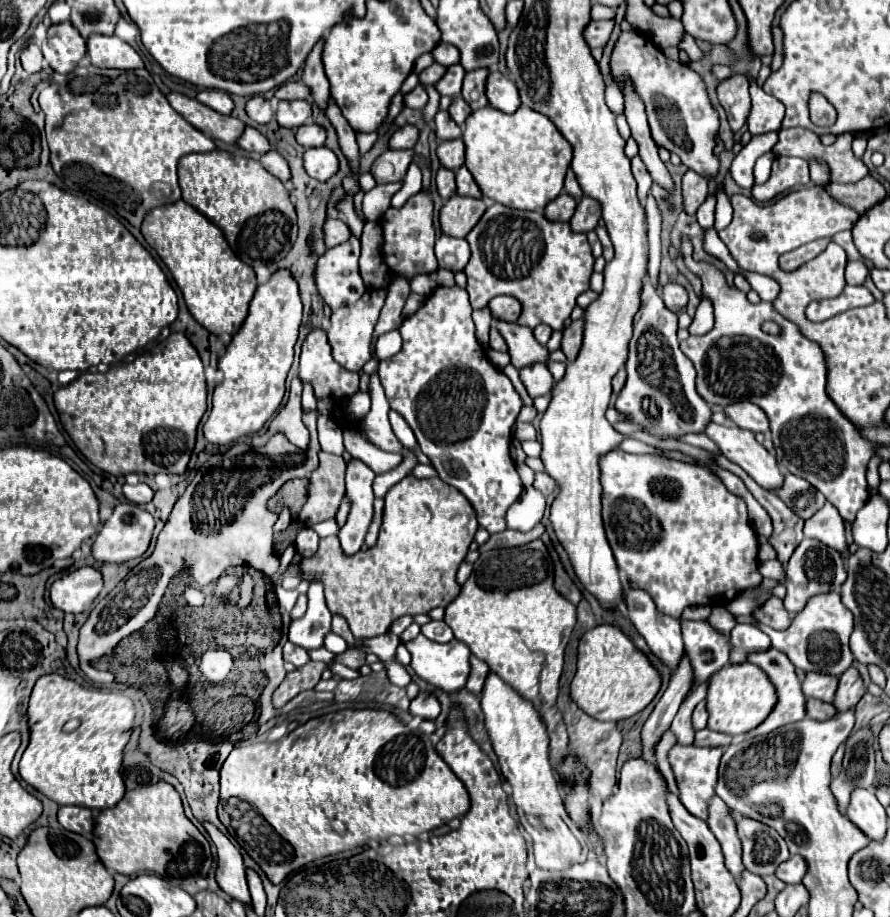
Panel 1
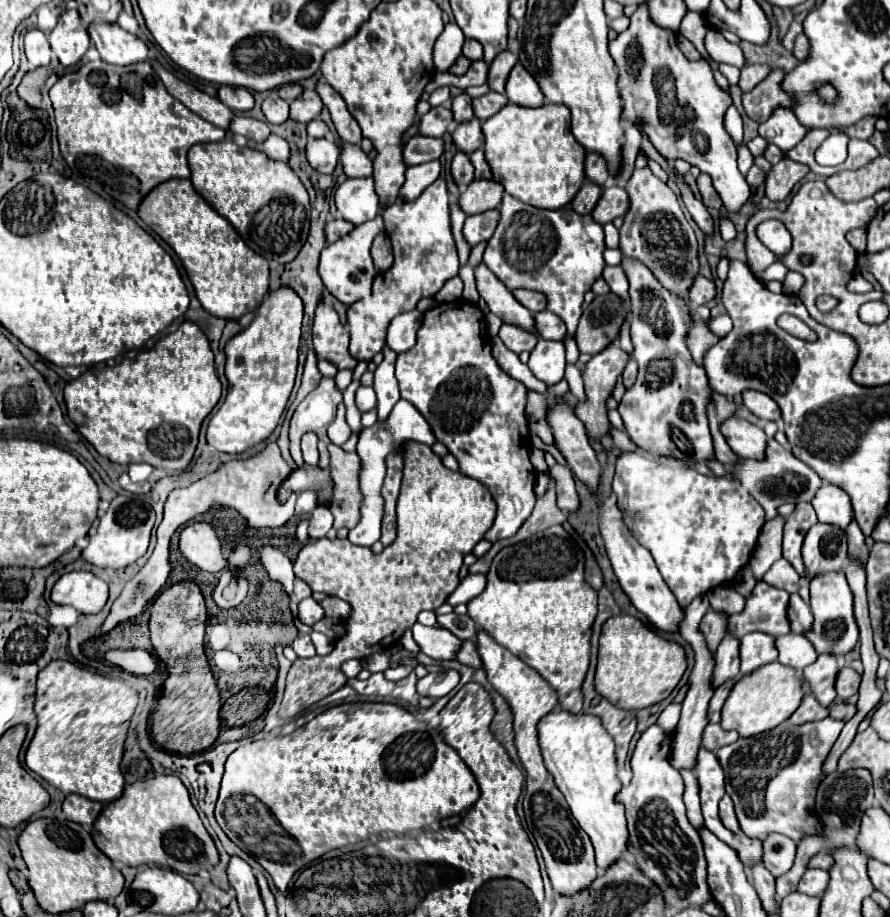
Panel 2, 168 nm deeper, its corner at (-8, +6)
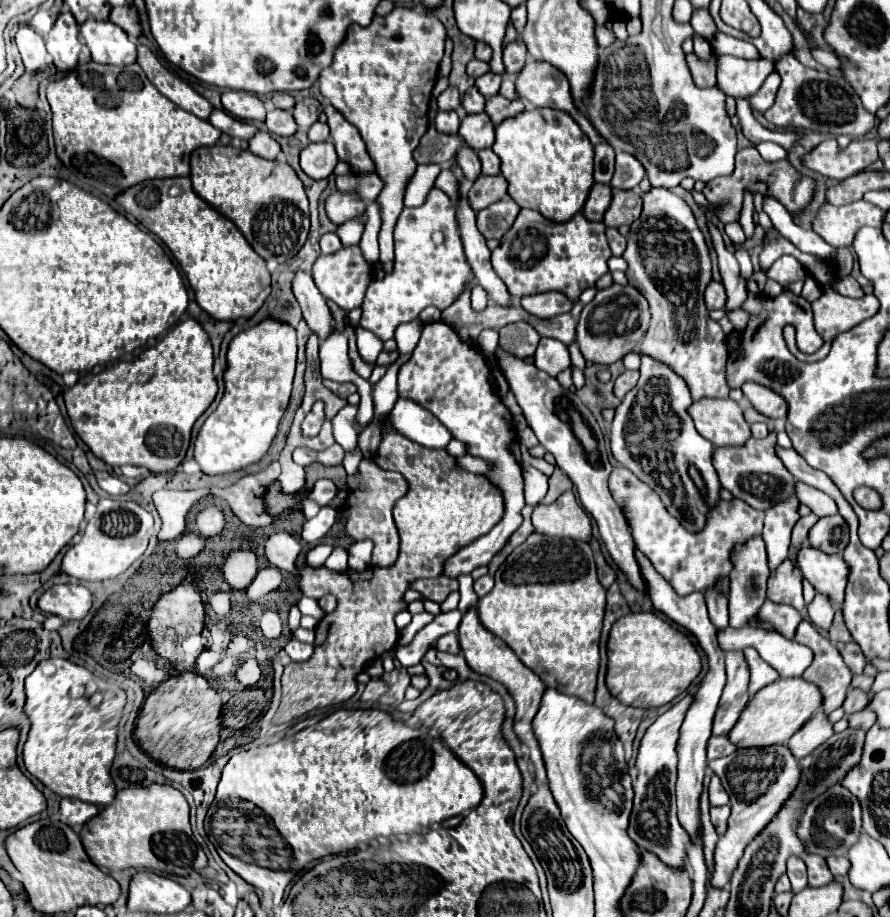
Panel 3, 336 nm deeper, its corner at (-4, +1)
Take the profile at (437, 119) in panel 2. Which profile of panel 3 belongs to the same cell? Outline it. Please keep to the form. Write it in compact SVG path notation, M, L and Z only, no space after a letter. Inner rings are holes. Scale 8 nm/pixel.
M439 112L437 118L435 118L435 126L439 132L445 132L445 134L457 134L459 130L459 114L457 112Z

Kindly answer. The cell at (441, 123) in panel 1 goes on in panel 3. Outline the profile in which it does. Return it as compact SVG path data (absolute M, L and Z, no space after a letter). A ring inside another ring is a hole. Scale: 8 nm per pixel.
M471 86L463 94L463 108L467 112L483 112L485 110L485 96L477 90L477 86Z

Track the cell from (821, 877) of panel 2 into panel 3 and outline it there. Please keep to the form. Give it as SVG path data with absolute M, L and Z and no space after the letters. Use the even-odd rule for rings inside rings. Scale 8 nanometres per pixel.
M807 854L803 858L803 862L807 864L807 874L809 874L809 886L821 886L821 884L829 884L829 880L833 880L833 874L829 872L829 866L825 862L823 856L817 854Z

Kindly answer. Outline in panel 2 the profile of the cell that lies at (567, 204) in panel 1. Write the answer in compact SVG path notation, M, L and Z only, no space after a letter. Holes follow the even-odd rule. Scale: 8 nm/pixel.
M585 181L583 187L581 187L581 191L577 193L577 197L571 201L573 211L579 213L579 215L589 215L593 211L593 207L597 205L599 195L601 195L601 187L597 187L595 183Z

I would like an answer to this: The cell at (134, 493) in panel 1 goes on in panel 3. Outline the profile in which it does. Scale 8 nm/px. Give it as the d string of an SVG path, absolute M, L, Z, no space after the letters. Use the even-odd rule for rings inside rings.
M105 476L105 478L99 478L99 486L109 494L109 496L123 496L129 492L129 486L117 478L117 476Z

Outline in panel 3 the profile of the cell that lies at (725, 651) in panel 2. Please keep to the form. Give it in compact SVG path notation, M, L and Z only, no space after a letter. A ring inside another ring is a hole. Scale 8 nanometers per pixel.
M753 536L745 544L739 544L737 548L731 550L729 554L733 568L729 572L731 578L731 594L729 594L729 626L741 628L747 624L747 620L759 612L761 604L767 600L767 578L771 574L767 566L767 552L765 552L765 542L761 536Z

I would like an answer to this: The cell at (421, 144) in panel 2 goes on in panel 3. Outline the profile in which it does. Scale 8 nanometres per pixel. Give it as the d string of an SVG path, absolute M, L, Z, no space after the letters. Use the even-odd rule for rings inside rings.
M437 109L429 112L429 132L421 138L421 144L415 152L417 164L447 164L455 158L459 146L465 144L465 140L459 134L443 134L436 130L432 124L437 115Z

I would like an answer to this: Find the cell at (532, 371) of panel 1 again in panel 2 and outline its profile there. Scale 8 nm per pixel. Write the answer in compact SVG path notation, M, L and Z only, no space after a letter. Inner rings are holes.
M539 339L529 357L531 373L545 385L555 385L563 379L565 369L565 347L561 341Z

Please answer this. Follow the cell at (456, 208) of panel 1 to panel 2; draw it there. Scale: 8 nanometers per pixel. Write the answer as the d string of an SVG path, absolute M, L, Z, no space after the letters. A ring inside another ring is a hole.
M475 179L469 183L469 187L461 193L459 197L459 207L463 209L465 215L479 215L489 209L499 207L501 197L503 197L503 187L495 181L487 179Z

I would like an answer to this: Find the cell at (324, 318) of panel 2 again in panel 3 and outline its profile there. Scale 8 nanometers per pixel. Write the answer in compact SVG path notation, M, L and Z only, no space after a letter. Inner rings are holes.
M295 272L291 284L293 284L293 294L303 310L303 316L305 316L309 328L321 340L325 340L333 332L333 328L331 328L333 318L331 318L331 310L327 308L325 298L317 290L311 274L309 272Z

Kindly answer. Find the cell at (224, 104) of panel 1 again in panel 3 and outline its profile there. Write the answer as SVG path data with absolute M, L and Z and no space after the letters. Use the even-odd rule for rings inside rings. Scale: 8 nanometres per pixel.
M229 90L221 96L221 102L223 102L223 108L239 120L251 120L251 122L263 122L265 120L267 110L255 94ZM249 114L253 114L253 116L249 116Z

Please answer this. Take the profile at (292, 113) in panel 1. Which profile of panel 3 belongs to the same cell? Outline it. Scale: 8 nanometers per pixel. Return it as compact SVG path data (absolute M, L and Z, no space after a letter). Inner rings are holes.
M303 98L293 108L293 116L295 116L299 128L305 132L311 128L311 124L315 124L319 120L321 112L323 112L323 106L315 98Z

